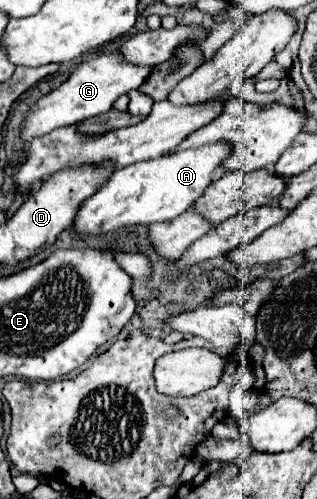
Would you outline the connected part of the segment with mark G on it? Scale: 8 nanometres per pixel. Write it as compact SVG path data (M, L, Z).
M100 54L98 58L82 62L62 86L54 88L46 96L40 96L36 104L28 110L26 120L20 126L22 144L30 146L34 138L44 136L56 128L80 124L92 116L104 114L106 110L112 108L118 96L128 94L132 88L140 88L150 72L152 72L150 66L124 66L118 54Z

